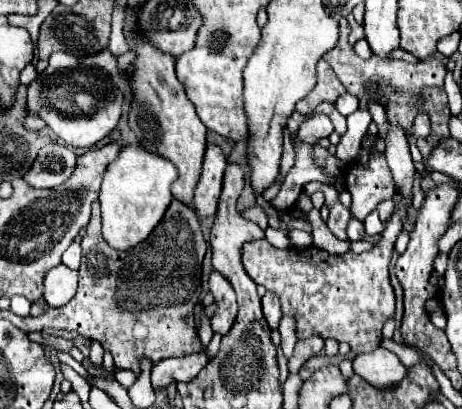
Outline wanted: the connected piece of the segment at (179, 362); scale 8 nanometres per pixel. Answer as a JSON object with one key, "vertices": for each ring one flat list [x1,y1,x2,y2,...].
{"vertices":[[205,351,199,355,187,355,187,357,173,357,173,359,163,359,157,363,151,371,151,385,155,391,165,389,171,383,187,383,197,373,207,365,207,355]]}

